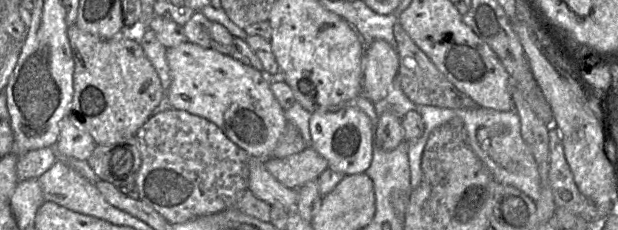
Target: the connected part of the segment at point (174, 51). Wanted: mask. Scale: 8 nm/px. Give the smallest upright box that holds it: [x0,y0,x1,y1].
[165,42,287,160]

